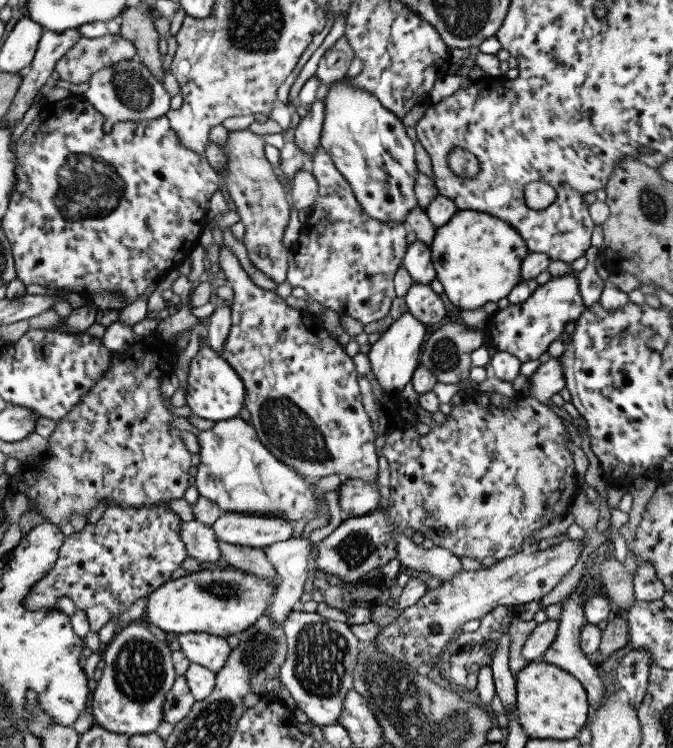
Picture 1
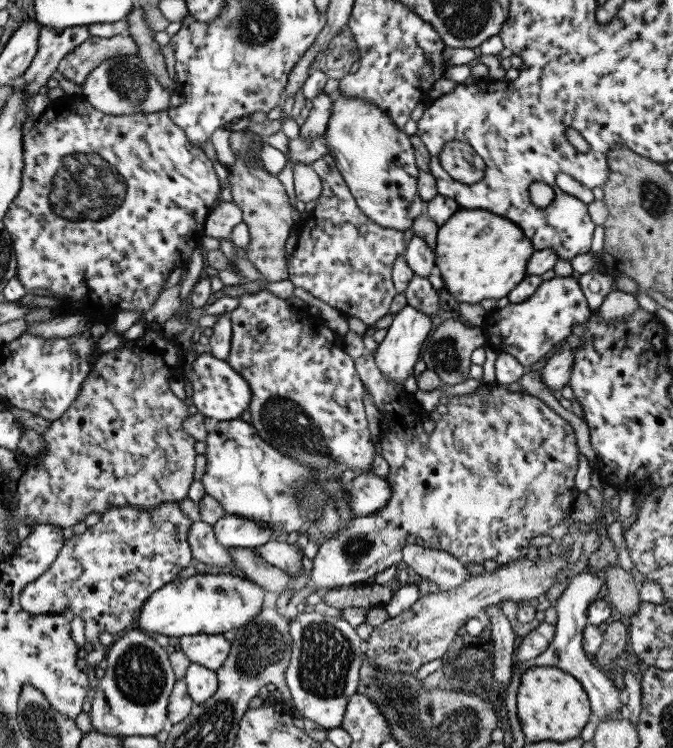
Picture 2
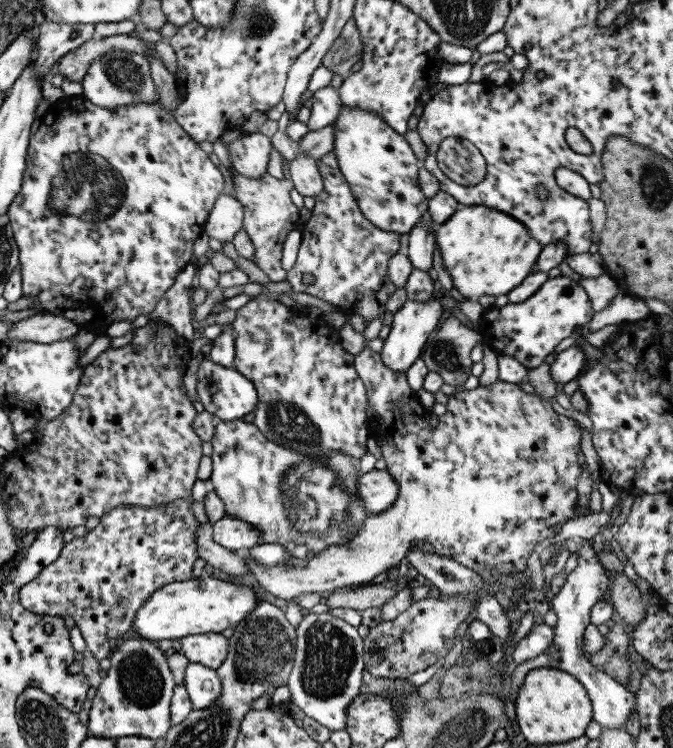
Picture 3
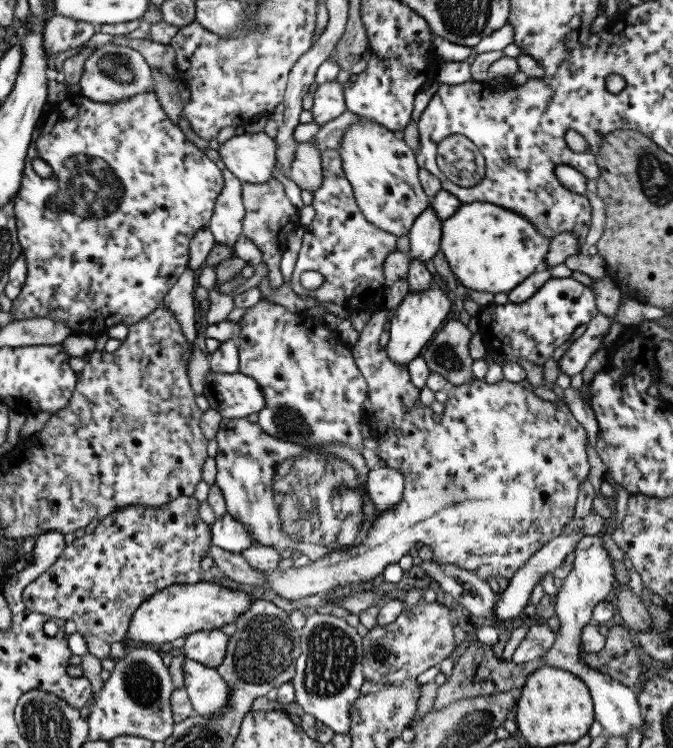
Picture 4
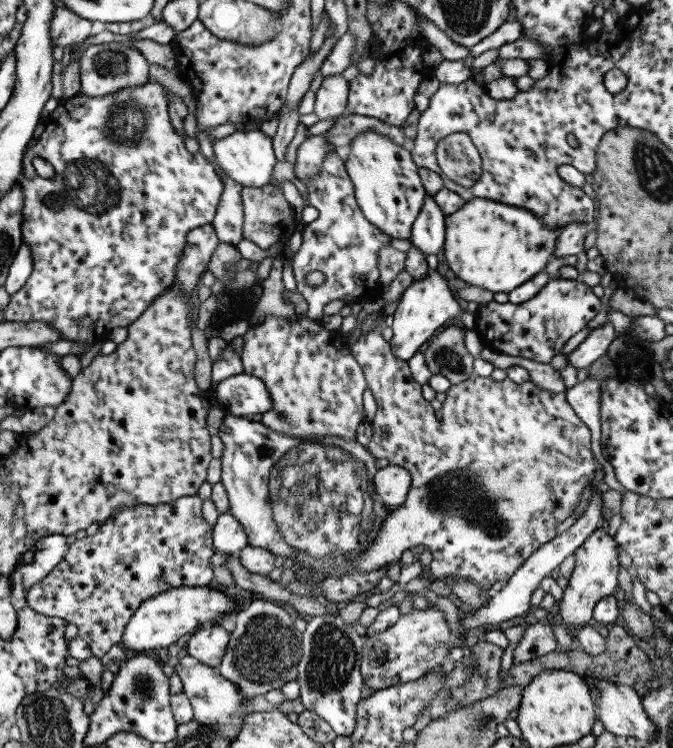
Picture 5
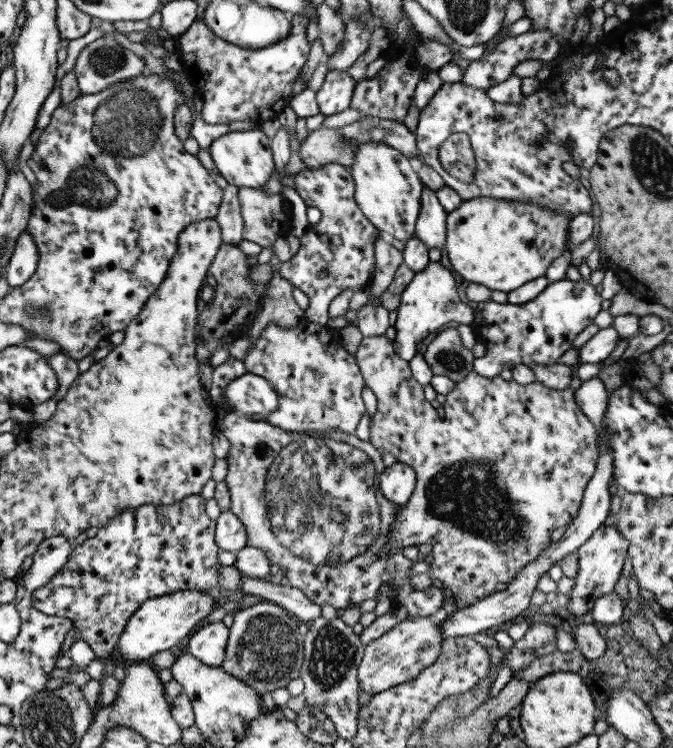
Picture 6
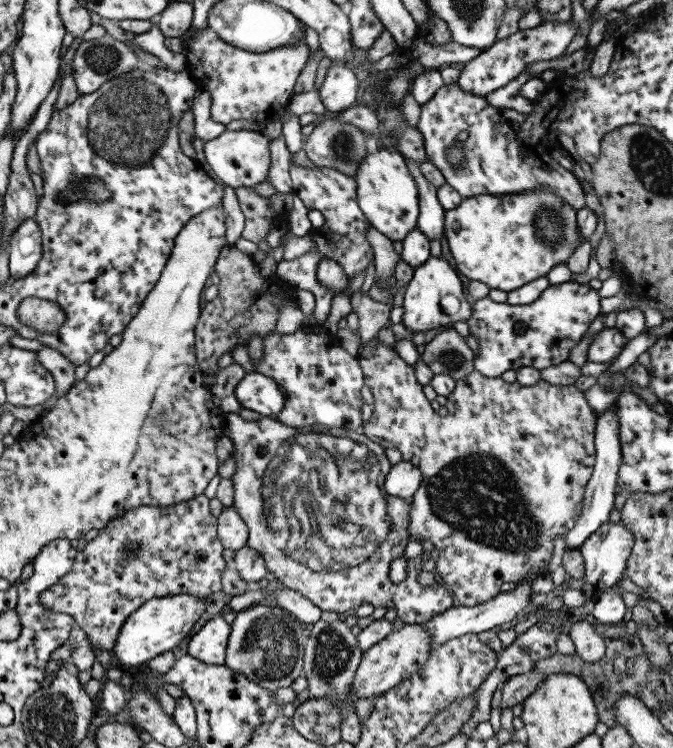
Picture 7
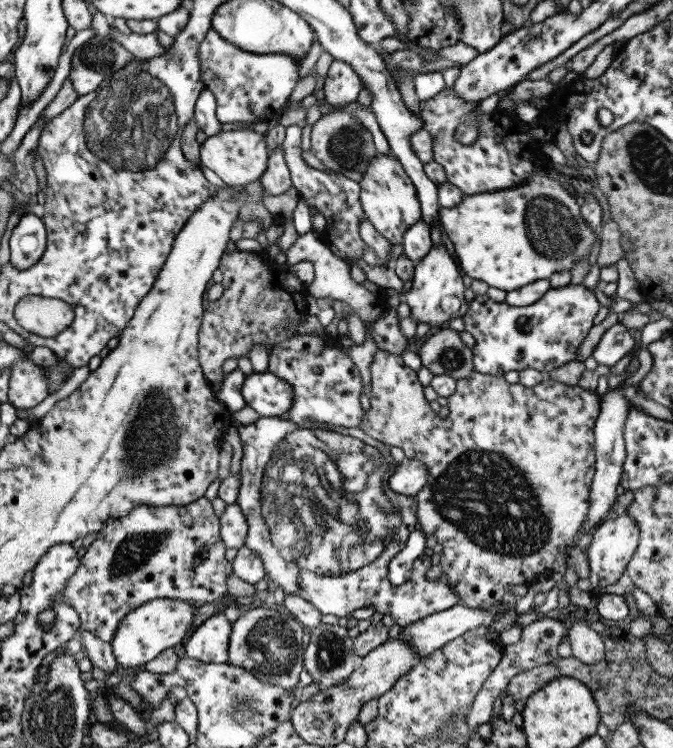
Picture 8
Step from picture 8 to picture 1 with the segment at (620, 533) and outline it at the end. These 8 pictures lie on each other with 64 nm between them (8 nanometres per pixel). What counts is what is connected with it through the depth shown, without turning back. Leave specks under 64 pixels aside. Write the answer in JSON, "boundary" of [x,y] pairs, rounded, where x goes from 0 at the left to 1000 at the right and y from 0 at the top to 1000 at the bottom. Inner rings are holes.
{"boundary":[[[857,783],[844,795],[838,803],[835,803],[835,822],[831,826],[832,838],[829,838],[829,848],[819,866],[804,878],[804,884],[814,885],[814,888],[822,888],[823,890],[834,893],[835,896],[845,898],[857,906],[865,917],[871,921],[872,933],[875,939],[880,939],[883,947],[895,947],[900,941],[900,914],[897,909],[890,902],[886,892],[877,886],[874,877],[863,869],[862,860],[862,842],[872,833],[871,822],[868,822],[868,805],[877,794],[877,783]]]}

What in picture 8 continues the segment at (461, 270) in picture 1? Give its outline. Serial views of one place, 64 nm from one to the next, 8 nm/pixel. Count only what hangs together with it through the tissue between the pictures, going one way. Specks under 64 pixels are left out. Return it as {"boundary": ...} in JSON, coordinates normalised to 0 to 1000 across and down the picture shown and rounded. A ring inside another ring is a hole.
{"boundary":[[[792,230],[786,238],[758,251],[734,257],[692,261],[684,273],[672,278],[654,277],[654,298],[666,313],[678,336],[682,356],[695,369],[716,374],[727,382],[752,390],[790,380],[796,374],[817,372],[832,361],[850,361],[856,350],[871,348],[886,329],[889,316],[862,287],[863,266],[856,266],[829,241],[820,241],[808,230]]]}

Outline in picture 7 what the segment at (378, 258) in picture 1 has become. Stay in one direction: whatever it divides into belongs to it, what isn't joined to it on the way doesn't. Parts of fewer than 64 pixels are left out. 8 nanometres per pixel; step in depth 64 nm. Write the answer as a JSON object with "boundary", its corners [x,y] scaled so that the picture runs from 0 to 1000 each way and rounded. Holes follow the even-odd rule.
{"boundary":[[[434,213],[432,226],[429,233],[435,245],[435,257],[459,281],[464,278],[475,281],[481,287],[483,297],[475,305],[458,313],[470,329],[458,340],[440,345],[434,350],[418,348],[412,353],[410,366],[443,386],[464,390],[470,405],[470,413],[464,421],[477,437],[490,418],[492,404],[499,393],[493,388],[481,385],[478,380],[473,380],[471,361],[475,346],[490,344],[490,346],[502,349],[522,377],[529,366],[544,362],[550,350],[556,348],[553,329],[544,321],[544,306],[553,302],[533,277],[529,265],[530,246],[527,238],[501,230],[498,226],[450,226],[440,222]]]}

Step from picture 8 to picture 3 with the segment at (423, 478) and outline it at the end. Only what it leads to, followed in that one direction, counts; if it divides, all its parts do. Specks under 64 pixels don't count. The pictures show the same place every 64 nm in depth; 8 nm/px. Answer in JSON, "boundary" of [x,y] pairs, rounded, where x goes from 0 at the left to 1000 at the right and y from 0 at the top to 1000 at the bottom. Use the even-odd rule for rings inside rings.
{"boundary":[[[554,627],[532,642],[532,663],[547,687],[568,686],[588,671],[594,648],[577,628]]]}

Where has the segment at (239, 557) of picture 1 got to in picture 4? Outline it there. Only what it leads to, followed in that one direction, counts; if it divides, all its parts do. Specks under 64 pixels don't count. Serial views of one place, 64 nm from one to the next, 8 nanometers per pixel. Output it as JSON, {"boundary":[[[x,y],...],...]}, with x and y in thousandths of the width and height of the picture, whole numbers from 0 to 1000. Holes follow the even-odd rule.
{"boundary":[[[569,410],[557,416],[550,428],[539,439],[532,451],[532,457],[522,465],[526,481],[535,499],[544,507],[545,529],[554,543],[559,560],[557,580],[553,583],[562,591],[560,610],[572,615],[574,623],[597,630],[600,635],[600,658],[597,658],[597,668],[588,674],[581,682],[568,683],[562,687],[559,698],[556,698],[550,710],[547,710],[547,719],[541,727],[533,730],[523,730],[514,733],[511,737],[502,734],[486,734],[487,741],[477,749],[462,753],[452,751],[441,754],[425,765],[412,762],[391,766],[403,782],[403,787],[413,795],[434,802],[450,802],[453,798],[464,795],[486,797],[487,793],[496,787],[516,781],[529,781],[532,778],[553,777],[557,771],[569,767],[577,754],[591,753],[603,741],[617,738],[617,729],[629,727],[639,731],[645,739],[643,750],[651,754],[678,754],[688,762],[710,770],[715,775],[725,777],[725,773],[736,773],[738,770],[752,773],[755,775],[765,770],[765,766],[782,755],[782,750],[788,747],[802,733],[807,733],[817,722],[828,719],[837,714],[837,705],[844,694],[850,694],[854,686],[856,668],[859,668],[859,655],[862,647],[874,639],[877,634],[877,620],[874,619],[874,607],[871,606],[871,592],[875,590],[871,574],[853,557],[847,544],[841,539],[835,539],[832,533],[826,537],[808,535],[798,529],[790,520],[790,515],[785,507],[774,508],[773,511],[758,511],[756,508],[746,507],[734,513],[727,513],[721,507],[701,505],[689,513],[675,515],[666,521],[666,535],[660,541],[660,551],[657,559],[651,561],[651,556],[645,556],[645,549],[639,543],[633,543],[624,533],[624,520],[617,517],[609,508],[609,496],[605,488],[585,485],[577,477],[574,464],[565,461],[565,447],[571,444],[571,432],[575,429],[575,414]]]}

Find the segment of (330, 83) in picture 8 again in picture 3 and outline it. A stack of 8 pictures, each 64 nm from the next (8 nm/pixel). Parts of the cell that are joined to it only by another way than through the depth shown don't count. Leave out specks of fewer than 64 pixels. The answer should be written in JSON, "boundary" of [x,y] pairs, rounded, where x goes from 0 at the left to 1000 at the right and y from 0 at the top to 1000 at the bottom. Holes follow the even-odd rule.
{"boundary":[[[487,114],[467,124],[462,134],[465,135],[464,144],[461,144],[464,154],[455,166],[461,174],[475,174],[499,162],[510,142],[502,120],[498,120],[493,114]]]}

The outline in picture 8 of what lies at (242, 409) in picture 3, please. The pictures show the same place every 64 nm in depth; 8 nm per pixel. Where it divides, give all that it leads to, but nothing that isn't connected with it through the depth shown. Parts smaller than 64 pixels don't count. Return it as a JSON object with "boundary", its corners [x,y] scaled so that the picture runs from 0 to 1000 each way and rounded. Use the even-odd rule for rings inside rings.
{"boundary":[[[398,495],[366,501],[357,523],[366,543],[377,545],[386,557],[421,559],[437,535],[434,515]]]}

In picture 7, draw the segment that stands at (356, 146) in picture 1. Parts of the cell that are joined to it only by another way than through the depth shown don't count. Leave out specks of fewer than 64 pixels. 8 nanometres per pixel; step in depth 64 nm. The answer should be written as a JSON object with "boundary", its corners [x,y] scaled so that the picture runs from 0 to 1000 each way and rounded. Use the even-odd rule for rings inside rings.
{"boundary":[[[553,195],[533,221],[527,241],[533,277],[551,302],[572,313],[581,322],[599,322],[620,302],[624,273],[621,246],[606,229],[600,209],[577,197]]]}

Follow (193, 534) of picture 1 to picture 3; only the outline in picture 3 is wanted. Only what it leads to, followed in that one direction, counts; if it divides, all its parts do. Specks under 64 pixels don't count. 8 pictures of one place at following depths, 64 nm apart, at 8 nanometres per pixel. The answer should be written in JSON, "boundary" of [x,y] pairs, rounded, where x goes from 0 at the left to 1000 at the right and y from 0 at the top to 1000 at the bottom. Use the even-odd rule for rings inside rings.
{"boundary":[[[297,699],[293,721],[296,746],[327,761],[337,769],[351,773],[371,770],[373,763],[360,739],[343,738],[316,722],[316,701]]]}

